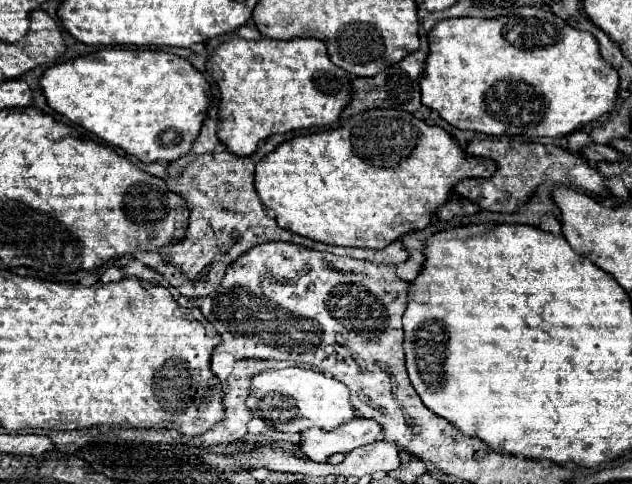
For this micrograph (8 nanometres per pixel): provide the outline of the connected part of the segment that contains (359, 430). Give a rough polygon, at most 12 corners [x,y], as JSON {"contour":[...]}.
{"contour":[[353,418],[341,428],[305,430],[301,452],[325,462],[335,452],[377,442],[377,422]]}

